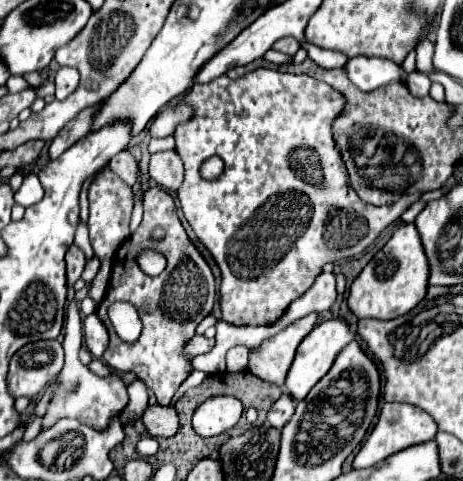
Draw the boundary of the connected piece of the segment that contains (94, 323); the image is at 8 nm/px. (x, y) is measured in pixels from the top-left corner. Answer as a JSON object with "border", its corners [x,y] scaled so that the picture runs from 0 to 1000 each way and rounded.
{"border":[[[194,653],[181,661],[181,711],[186,711],[186,723],[194,728],[194,736],[203,744],[220,744],[220,736],[229,732],[233,723],[233,686],[225,678],[225,669],[207,657],[207,653]]]}

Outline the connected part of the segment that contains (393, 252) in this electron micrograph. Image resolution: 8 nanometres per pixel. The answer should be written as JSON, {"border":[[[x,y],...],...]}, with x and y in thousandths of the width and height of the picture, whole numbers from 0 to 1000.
{"border":[[[864,466],[847,495],[834,503],[834,511],[795,545],[795,553],[760,586],[752,636],[773,661],[847,665],[873,657],[916,624],[924,603],[924,578],[929,553],[898,466]]]}

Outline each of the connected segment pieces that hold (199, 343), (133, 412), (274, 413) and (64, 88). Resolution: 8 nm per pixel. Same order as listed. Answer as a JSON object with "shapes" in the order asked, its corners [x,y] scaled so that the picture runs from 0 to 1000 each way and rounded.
{"shapes":[[[[419,699],[419,703],[410,703],[410,707],[402,711],[402,719],[397,719],[397,740],[402,740],[402,744],[423,744],[423,740],[432,740],[432,736],[454,732],[458,719],[462,719],[462,707],[449,707],[449,703],[441,703],[441,699]]],[[[289,790],[289,794],[276,802],[276,823],[281,823],[281,836],[276,836],[276,844],[268,848],[268,857],[263,857],[263,865],[259,865],[263,881],[302,869],[307,857],[311,857],[311,848],[320,844],[320,819],[315,819],[311,794]]],[[[613,815],[613,819],[587,840],[583,861],[579,861],[579,869],[575,869],[575,881],[592,886],[592,890],[609,890],[609,886],[631,869],[635,848],[639,848],[635,832],[626,832],[626,823],[618,823],[618,815]]],[[[130,141],[121,150],[117,170],[121,170],[121,204],[138,208],[147,195],[156,195],[168,183],[168,170],[173,170],[168,146],[164,141]]]]}

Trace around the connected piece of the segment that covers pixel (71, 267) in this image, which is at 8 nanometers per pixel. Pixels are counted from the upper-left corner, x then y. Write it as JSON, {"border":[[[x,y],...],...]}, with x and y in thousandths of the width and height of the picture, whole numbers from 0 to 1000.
{"border":[[[156,507],[151,520],[143,524],[143,582],[147,582],[147,599],[160,595],[160,586],[173,578],[177,561],[181,561],[181,528]]]}

